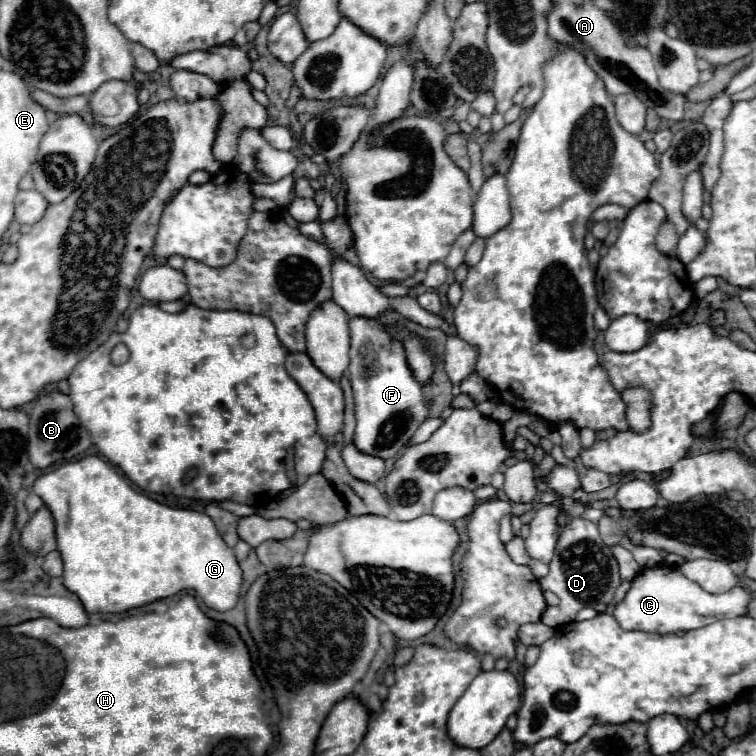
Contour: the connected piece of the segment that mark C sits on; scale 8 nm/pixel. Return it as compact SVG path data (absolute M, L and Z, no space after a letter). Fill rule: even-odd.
M656 566L644 568L628 590L626 598L616 606L614 618L620 622L624 630L644 630L656 634L672 634L686 632L694 628L702 628L718 618L734 618L746 614L746 606L750 602L750 592L736 586L724 594L708 594L696 582L684 578L676 568Z

